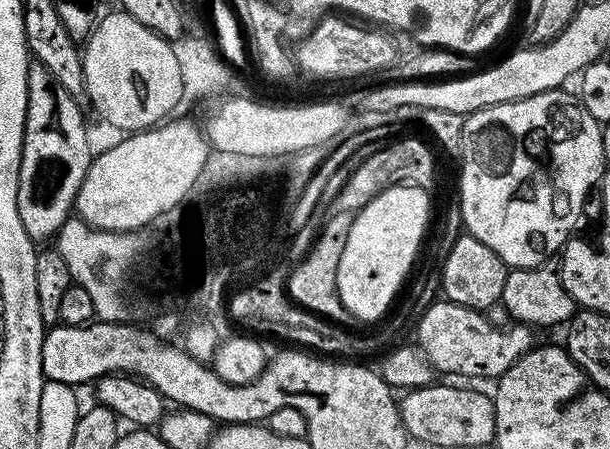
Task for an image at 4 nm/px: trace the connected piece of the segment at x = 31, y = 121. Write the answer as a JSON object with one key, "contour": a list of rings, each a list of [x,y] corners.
{"contour":[[[32,62],[27,69],[27,116],[25,117],[25,129],[23,130],[23,152],[21,153],[21,165],[19,166],[19,188],[17,189],[17,209],[21,213],[21,225],[25,225],[25,233],[29,233],[32,241],[40,241],[39,239],[47,239],[54,236],[63,224],[67,222],[69,216],[72,214],[75,198],[81,189],[81,181],[85,181],[85,173],[89,169],[93,158],[93,150],[87,144],[87,127],[83,124],[83,115],[85,115],[84,108],[78,107],[73,97],[69,95],[61,87],[57,80],[51,76],[49,69],[39,62]]]}

